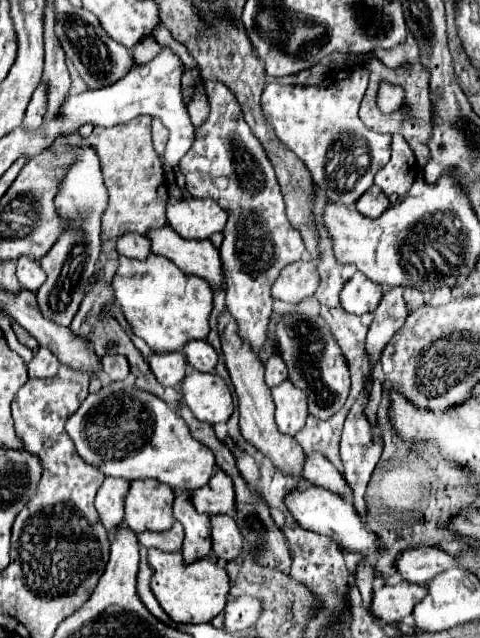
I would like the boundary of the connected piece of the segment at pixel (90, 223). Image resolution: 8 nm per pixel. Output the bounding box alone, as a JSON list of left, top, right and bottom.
[37,146,109,326]

